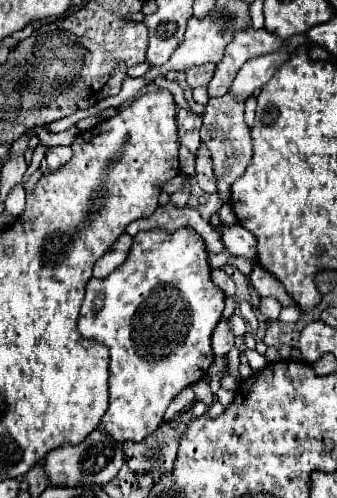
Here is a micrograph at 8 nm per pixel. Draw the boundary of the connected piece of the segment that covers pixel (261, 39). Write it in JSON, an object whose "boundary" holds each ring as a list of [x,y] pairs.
{"boundary":[[[248,26],[244,30],[236,30],[234,40],[226,46],[224,58],[216,64],[214,78],[208,84],[208,94],[224,96],[228,92],[238,68],[242,68],[244,62],[258,58],[258,56],[278,52],[282,46],[284,46],[284,40],[278,38],[276,34],[270,34],[264,28],[256,30],[256,28]]]}

